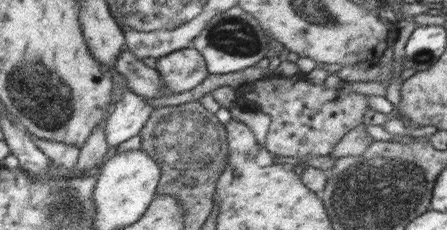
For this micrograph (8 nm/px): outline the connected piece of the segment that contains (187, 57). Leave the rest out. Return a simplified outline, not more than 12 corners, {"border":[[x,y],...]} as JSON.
{"border":[[194,47],[158,58],[155,69],[170,95],[209,76]]}

